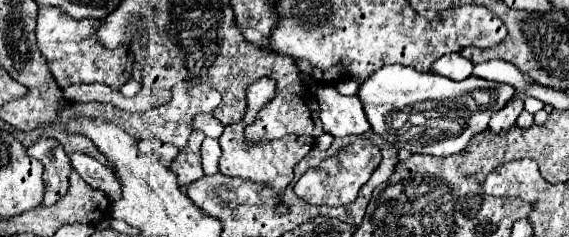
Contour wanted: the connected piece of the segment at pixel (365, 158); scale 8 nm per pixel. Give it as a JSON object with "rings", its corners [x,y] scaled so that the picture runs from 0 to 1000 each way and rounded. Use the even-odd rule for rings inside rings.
{"rings":[[[626,591],[622,608],[601,624],[576,675],[569,675],[562,700],[541,717],[517,785],[517,810],[534,852],[545,852],[552,869],[601,869],[626,844],[629,802],[647,768],[661,700],[671,684],[671,641],[654,591]]]}

